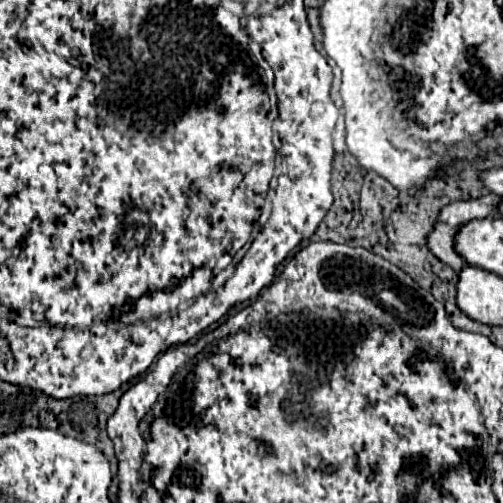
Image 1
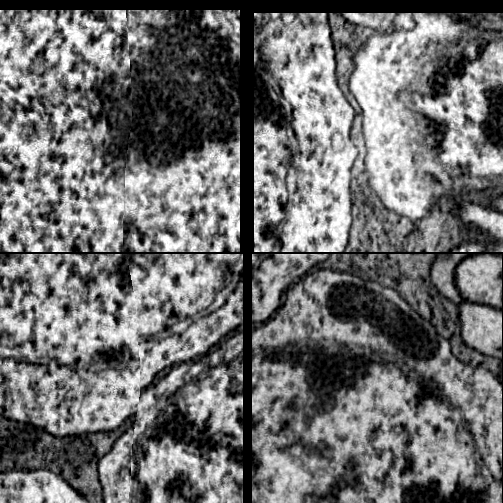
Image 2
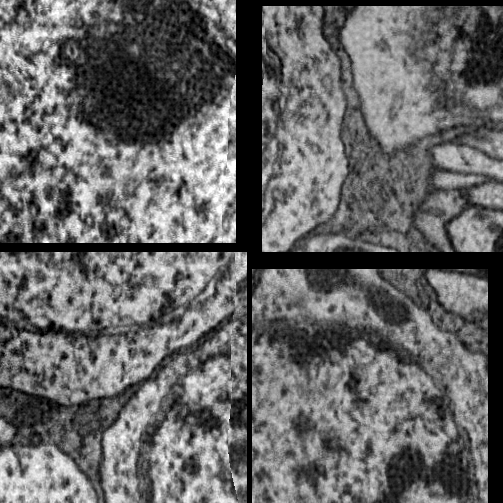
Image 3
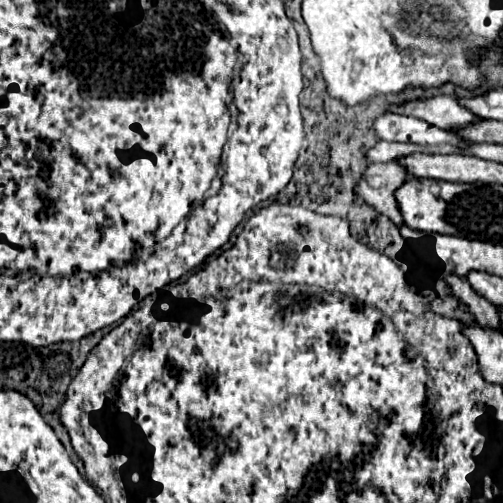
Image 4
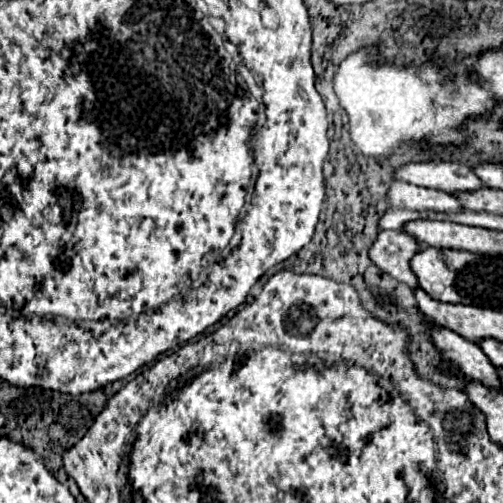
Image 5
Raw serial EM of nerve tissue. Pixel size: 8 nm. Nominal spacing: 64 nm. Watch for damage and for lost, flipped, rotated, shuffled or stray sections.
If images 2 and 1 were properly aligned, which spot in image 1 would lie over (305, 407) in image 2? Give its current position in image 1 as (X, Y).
(302, 379)

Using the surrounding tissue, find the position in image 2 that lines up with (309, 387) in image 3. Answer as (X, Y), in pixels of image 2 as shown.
(327, 412)

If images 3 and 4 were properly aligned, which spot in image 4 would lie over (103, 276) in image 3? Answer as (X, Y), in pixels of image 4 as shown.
(71, 224)

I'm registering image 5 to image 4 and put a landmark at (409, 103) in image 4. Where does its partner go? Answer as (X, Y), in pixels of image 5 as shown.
(433, 173)

